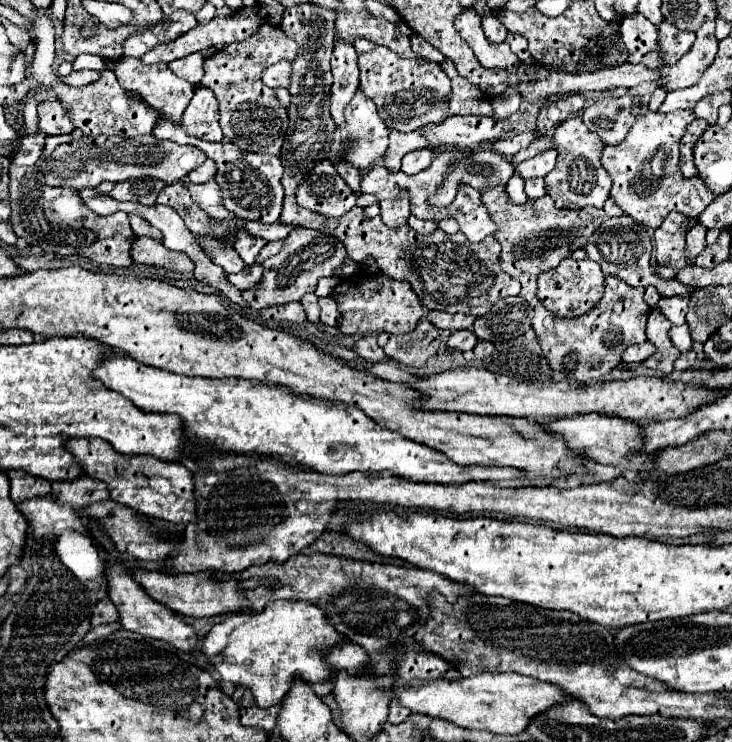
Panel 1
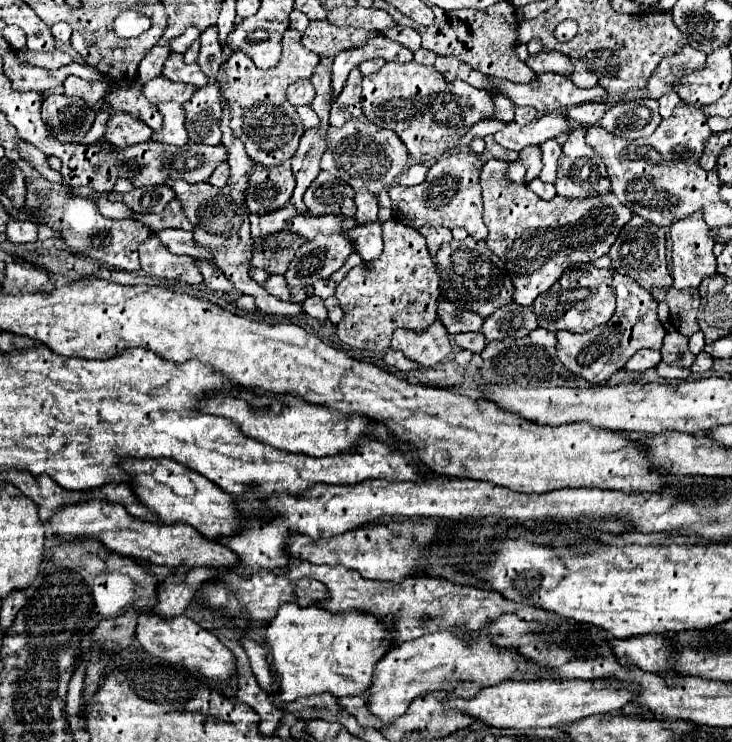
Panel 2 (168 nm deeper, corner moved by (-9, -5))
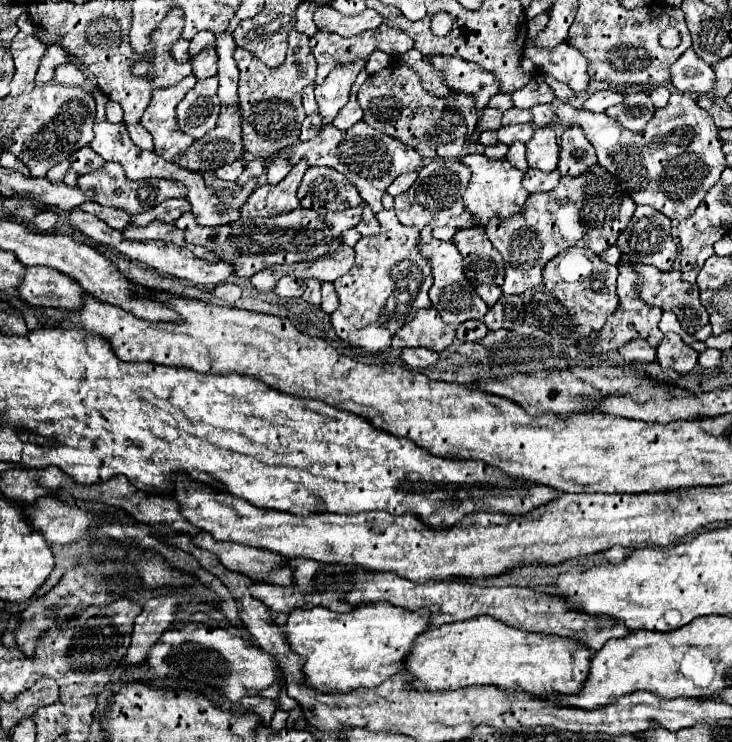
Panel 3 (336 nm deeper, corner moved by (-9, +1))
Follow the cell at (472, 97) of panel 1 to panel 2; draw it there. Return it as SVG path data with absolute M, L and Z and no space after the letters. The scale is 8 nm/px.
M493 96L493 104L495 104L495 112L493 112L493 120L503 120L509 122L513 120L513 102L507 96Z

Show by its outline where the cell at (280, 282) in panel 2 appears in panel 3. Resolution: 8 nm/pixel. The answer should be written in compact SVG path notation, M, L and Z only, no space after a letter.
M283 276L275 286L275 294L285 296L285 298L297 298L303 292L305 292L305 282L301 278L293 278L293 276Z

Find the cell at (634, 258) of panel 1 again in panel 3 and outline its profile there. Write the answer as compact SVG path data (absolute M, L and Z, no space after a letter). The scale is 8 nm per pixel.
M637 206L631 222L627 224L627 228L617 238L617 248L627 258L631 258L631 262L651 264L659 270L671 270L675 256L677 256L677 246L671 238L671 220L651 206Z

